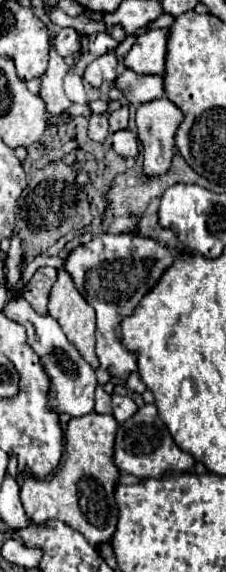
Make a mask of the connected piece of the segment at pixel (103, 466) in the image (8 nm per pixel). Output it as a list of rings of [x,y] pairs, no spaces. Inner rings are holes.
[[[89,413],[79,419],[71,419],[65,431],[65,451],[67,457],[63,459],[63,467],[59,473],[47,477],[47,479],[37,479],[27,475],[23,479],[20,487],[20,499],[25,513],[29,519],[35,523],[43,523],[47,519],[59,519],[67,523],[71,529],[79,531],[85,539],[89,539],[91,545],[99,545],[105,541],[111,541],[111,535],[115,533],[117,525],[117,503],[115,503],[115,481],[119,477],[117,467],[113,465],[113,443],[115,443],[115,431],[117,431],[117,421],[113,415],[99,415],[99,413]]]

